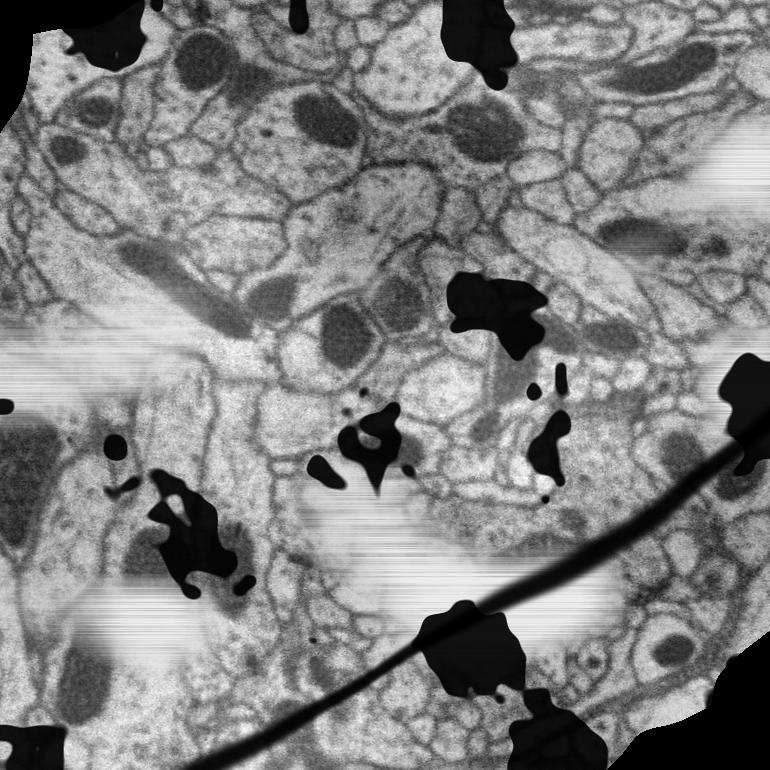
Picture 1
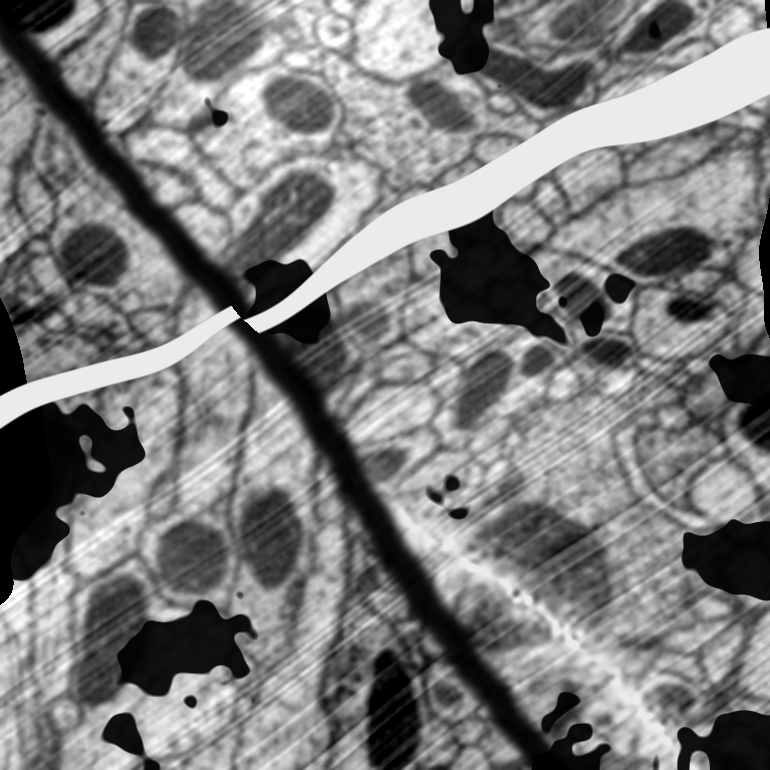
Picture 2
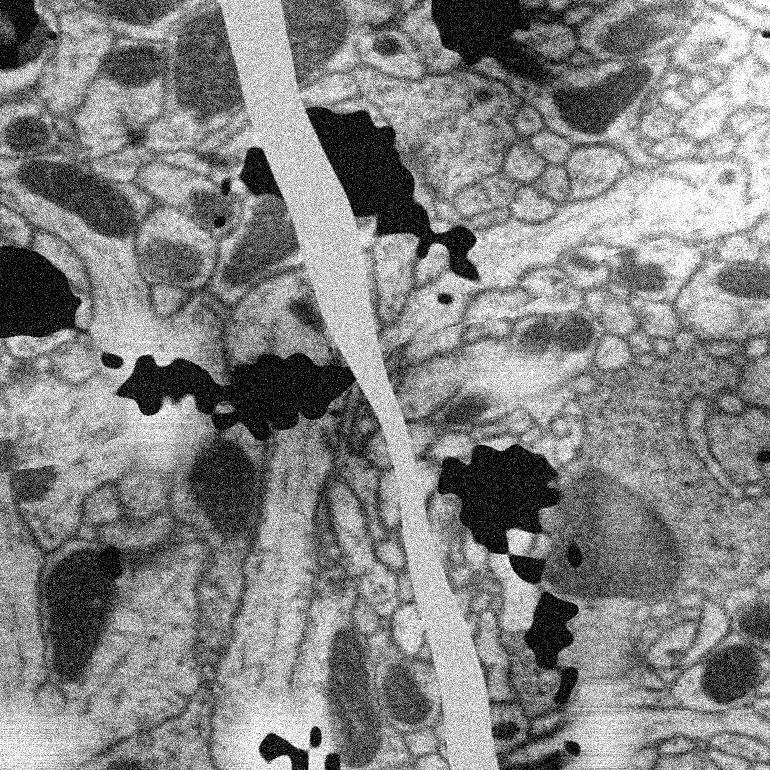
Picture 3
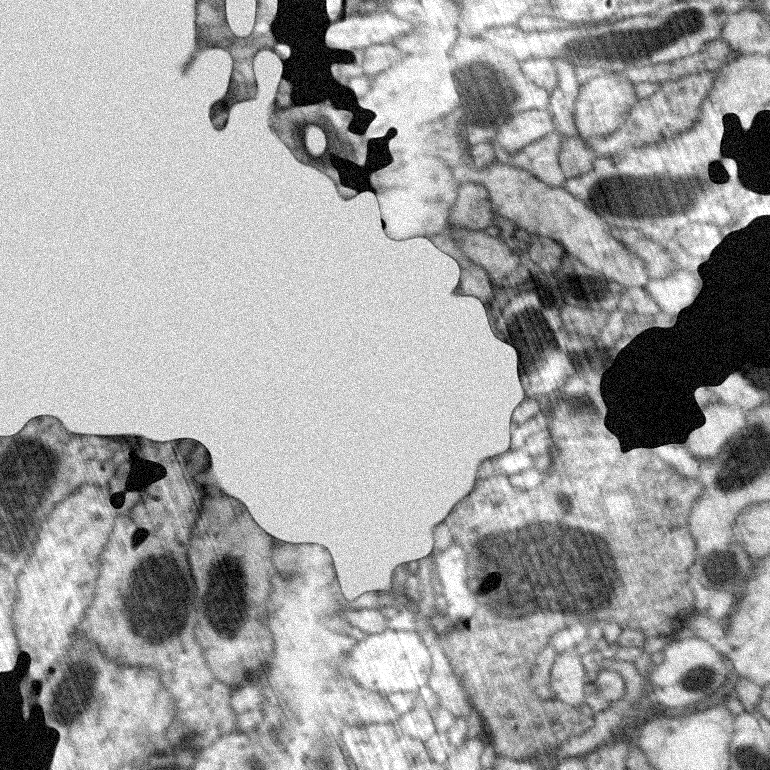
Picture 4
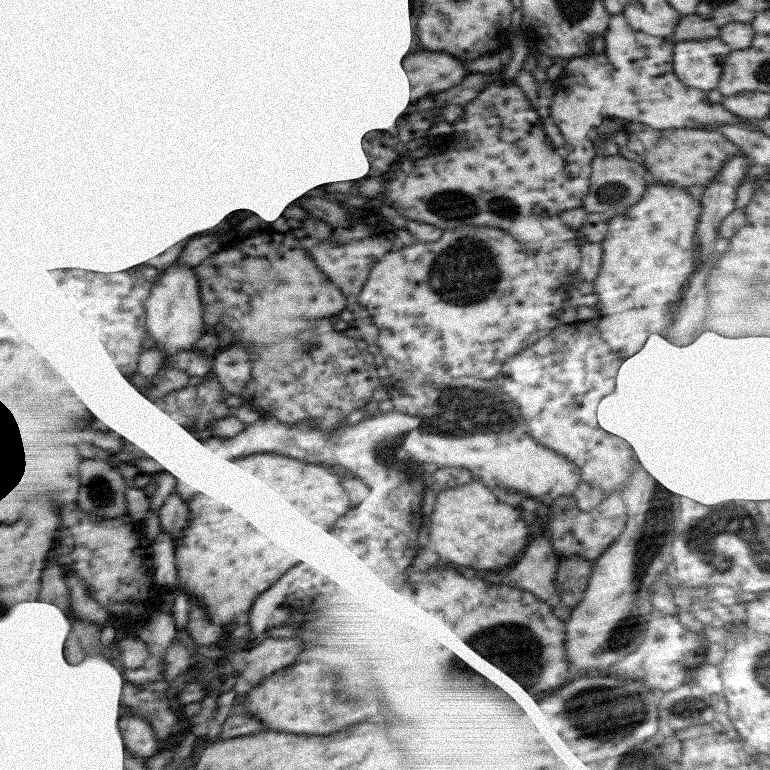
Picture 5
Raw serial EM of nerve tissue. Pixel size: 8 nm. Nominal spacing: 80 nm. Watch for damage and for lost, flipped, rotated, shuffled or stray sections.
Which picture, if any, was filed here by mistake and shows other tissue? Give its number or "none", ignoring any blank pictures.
5

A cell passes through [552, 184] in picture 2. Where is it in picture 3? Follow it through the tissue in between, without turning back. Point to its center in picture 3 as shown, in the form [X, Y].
[555, 183]

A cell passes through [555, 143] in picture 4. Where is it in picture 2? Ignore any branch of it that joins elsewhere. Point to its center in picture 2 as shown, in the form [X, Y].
[528, 225]

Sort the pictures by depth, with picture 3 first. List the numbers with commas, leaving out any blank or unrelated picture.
3, 2, 1, 4

